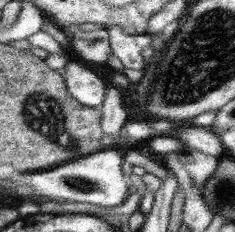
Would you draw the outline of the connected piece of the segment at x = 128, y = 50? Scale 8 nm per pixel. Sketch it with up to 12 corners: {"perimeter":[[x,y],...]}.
{"perimeter":[[111,26],[113,54],[123,66],[145,68],[143,50],[150,34],[135,36],[123,26]]}

